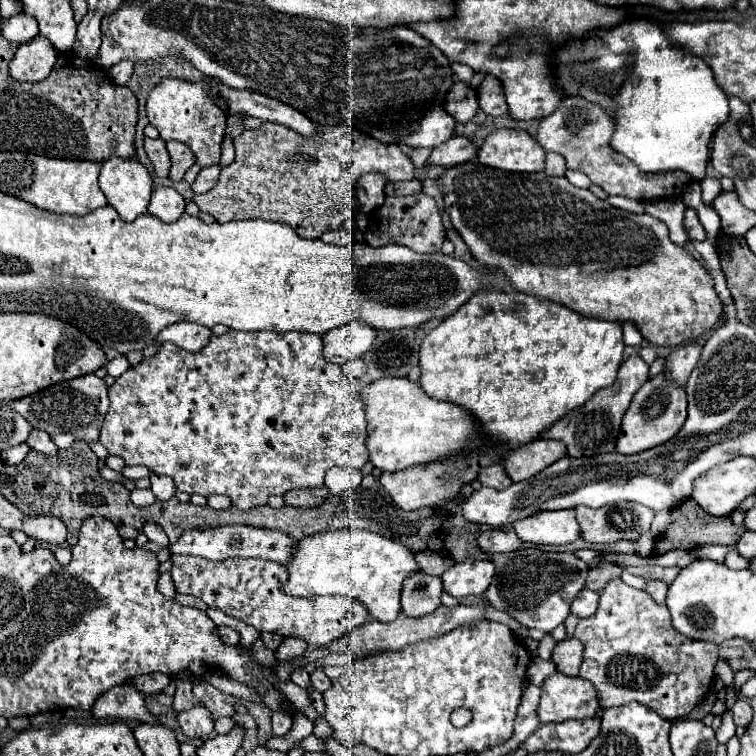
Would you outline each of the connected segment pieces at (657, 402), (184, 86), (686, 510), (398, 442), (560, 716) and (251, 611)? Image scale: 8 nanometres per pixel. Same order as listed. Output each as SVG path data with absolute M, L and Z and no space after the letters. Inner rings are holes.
M658 374L650 378L632 398L630 408L626 410L622 418L622 432L616 444L616 450L622 454L638 454L648 448L654 448L658 444L664 444L666 440L674 438L682 424L686 422L688 410L686 410L686 390L678 386L674 380L668 380L664 374Z
M164 78L148 96L148 120L158 128L162 140L178 140L192 148L196 164L212 166L220 162L220 144L226 136L226 112L210 100L210 82L188 82L180 78Z
M688 498L686 502L682 502L674 510L674 522L656 540L654 554L664 554L664 552L670 552L670 550L676 550L676 548L692 550L692 548L698 548L702 544L726 544L726 546L732 546L732 544L736 544L740 540L740 536L744 532L746 532L746 526L734 524L732 518L714 518L714 516L706 514L702 508L698 508L698 504L694 504L692 498Z
M380 378L372 384L366 384L360 390L360 396L366 404L366 422L368 422L368 450L370 450L370 462L380 468L382 472L400 472L412 466L432 464L440 462L452 456L460 454L474 454L474 452L486 452L494 446L490 436L486 436L478 424L478 420L464 408L452 404L452 402L438 402L426 392L422 392L422 386L418 382L412 382L408 378Z
M556 672L544 680L538 706L538 716L542 722L594 718L598 710L598 694L588 680L572 678L562 672Z
M172 556L172 580L176 592L192 594L208 606L220 608L228 616L254 626L260 632L278 636L300 636L310 646L326 646L344 632L364 624L370 612L358 600L344 596L310 596L294 598L280 590L280 584L288 576L284 564L262 558L234 558L222 562L210 562L198 556Z

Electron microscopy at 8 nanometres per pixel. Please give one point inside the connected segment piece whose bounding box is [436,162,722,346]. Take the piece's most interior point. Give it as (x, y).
(550, 239)

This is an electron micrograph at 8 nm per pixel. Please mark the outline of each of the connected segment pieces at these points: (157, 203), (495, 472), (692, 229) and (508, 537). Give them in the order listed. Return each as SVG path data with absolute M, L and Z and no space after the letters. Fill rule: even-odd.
M154 188L148 212L164 222L176 222L184 214L186 200L174 188Z
M498 462L482 468L480 474L478 474L478 482L482 486L490 486L490 488L496 488L496 490L504 490L504 488L508 488L512 484L512 480L504 472L502 464L498 464Z
M693 208L686 209L684 224L692 240L704 241L706 239L706 232L699 222L696 211Z
M486 530L478 538L478 546L486 552L510 552L510 550L520 550L522 540L516 536L514 530Z

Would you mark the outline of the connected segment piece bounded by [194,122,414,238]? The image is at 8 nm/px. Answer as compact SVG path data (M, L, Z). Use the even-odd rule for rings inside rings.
M264 122L258 130L244 130L242 136L234 140L234 162L222 168L218 184L204 194L196 194L194 202L202 212L212 214L218 222L264 218L270 222L288 224L302 238L318 238L346 222L344 210L350 214L356 208L354 184L362 174L380 172L388 182L414 178L412 160L396 144L382 144L352 126L318 126L316 132L316 136L302 136L300 132L296 134L294 130L272 122Z

